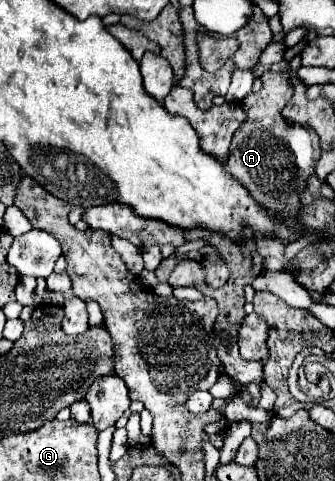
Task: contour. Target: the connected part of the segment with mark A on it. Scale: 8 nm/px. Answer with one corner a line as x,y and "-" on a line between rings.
265,72
261,80
263,88
259,92
247,94
241,102
243,110
247,112
247,120
233,136
227,170
243,182
243,186
251,192
255,200
259,200
259,204
263,204
271,212
281,214
283,218
289,218
297,216
301,208
299,194
305,188
305,180
315,172
313,134
309,132
309,128
289,124
281,116
283,106
293,96
291,78
275,78
275,72

